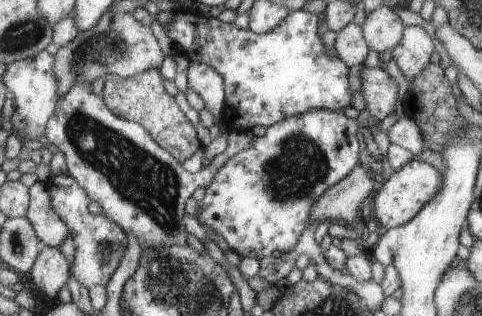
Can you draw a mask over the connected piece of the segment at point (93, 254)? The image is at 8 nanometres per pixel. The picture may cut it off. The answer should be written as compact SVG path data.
M67 173L53 176L45 182L50 194L50 204L54 213L72 230L72 237L76 244L75 259L70 266L71 277L76 278L81 286L89 289L91 286L108 285L111 276L116 272L120 261L128 246L128 235L108 216L100 216L89 211L91 197L87 190Z

